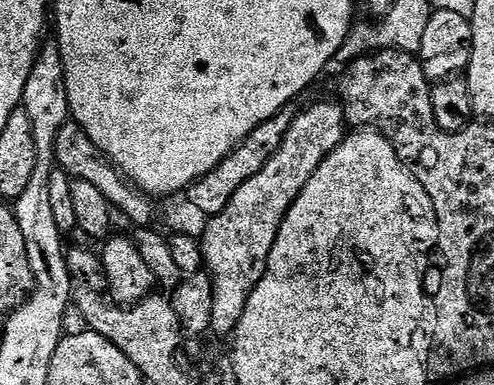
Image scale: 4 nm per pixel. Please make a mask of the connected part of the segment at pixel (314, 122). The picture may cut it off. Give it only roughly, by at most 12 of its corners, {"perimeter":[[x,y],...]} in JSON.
{"perimeter":[[340,102],[291,121],[279,153],[200,232],[211,327],[236,331],[275,237],[344,141]]}

